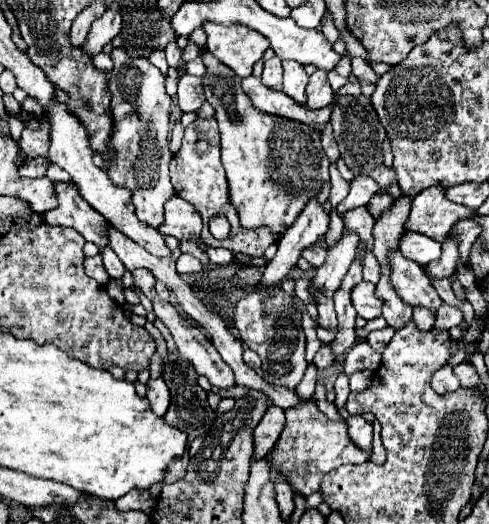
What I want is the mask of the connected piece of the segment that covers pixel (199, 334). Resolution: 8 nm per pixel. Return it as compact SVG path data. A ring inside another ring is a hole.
M145 268L135 270L133 276L135 276L135 286L139 288L139 292L143 292L143 294L153 302L155 316L171 330L171 334L173 334L173 338L175 338L175 344L177 344L177 348L179 348L181 358L189 360L189 362L195 366L197 374L205 376L215 388L219 388L219 390L229 390L229 388L233 388L233 386L235 386L233 372L231 372L231 368L227 368L227 364L223 364L223 358L219 356L219 352L215 350L215 346L211 344L211 340L207 340L205 332L203 332L199 326L195 326L193 322L185 320L169 302L163 302L163 300L157 296L157 292L155 292L155 278L153 278L153 274L151 274L149 270L145 270Z

